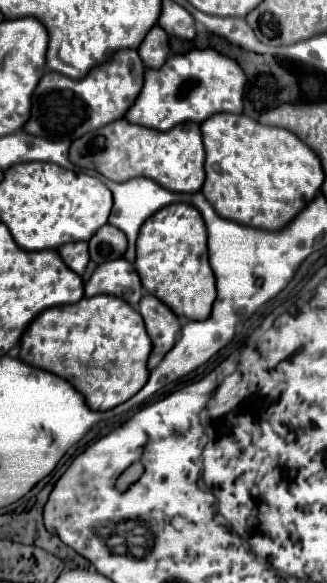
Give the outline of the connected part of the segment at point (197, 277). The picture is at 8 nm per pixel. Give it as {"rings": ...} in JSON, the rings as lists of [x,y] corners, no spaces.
{"rings":[[[185,203],[167,205],[149,217],[137,237],[135,269],[143,289],[165,303],[177,317],[203,321],[215,301],[215,275],[207,259],[207,231],[195,207]]]}

